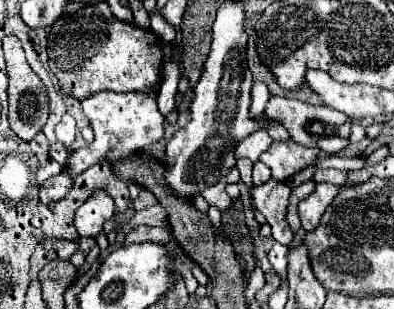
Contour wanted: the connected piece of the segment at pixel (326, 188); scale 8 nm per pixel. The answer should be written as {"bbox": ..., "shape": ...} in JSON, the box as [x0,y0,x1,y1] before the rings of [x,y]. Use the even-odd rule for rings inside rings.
{"bbox":[298,182,354,232],"shape":[[[318,182],[314,192],[308,198],[300,200],[298,214],[300,214],[300,220],[302,220],[302,228],[306,232],[312,232],[314,228],[318,228],[324,210],[332,204],[332,200],[338,196],[338,192],[344,186],[354,186],[354,182],[346,182],[342,186],[334,186],[332,182]]]}

